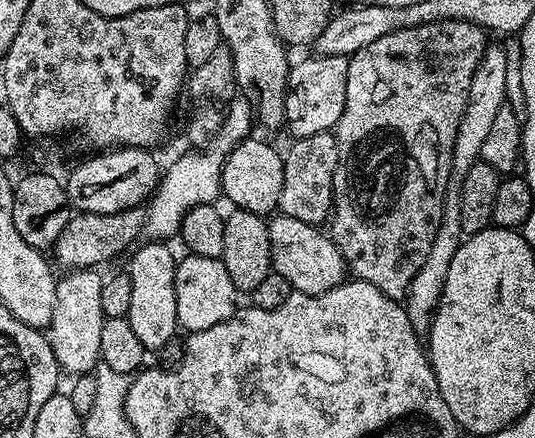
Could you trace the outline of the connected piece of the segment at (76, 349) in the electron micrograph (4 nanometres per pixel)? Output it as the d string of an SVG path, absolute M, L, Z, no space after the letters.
M73 269L58 280L55 310L47 331L47 338L55 353L58 368L76 377L90 374L100 362L100 334L103 331L104 315L100 302L104 278L95 269Z

